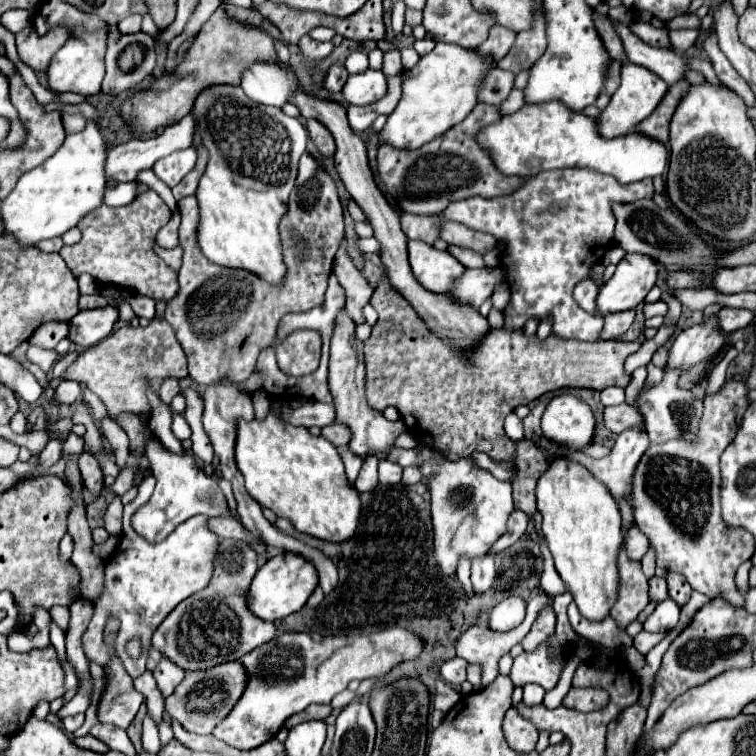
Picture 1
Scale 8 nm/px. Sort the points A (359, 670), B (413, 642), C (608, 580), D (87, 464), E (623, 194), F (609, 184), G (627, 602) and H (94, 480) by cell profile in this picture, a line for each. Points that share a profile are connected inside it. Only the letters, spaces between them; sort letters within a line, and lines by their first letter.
A B
C
D H
E F
G

